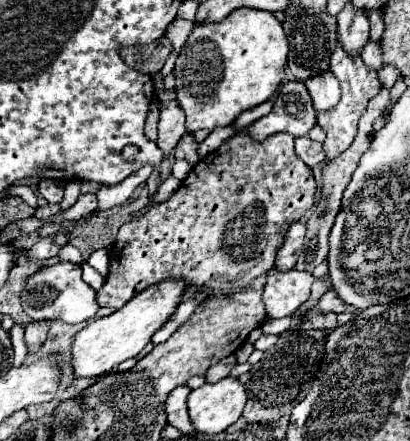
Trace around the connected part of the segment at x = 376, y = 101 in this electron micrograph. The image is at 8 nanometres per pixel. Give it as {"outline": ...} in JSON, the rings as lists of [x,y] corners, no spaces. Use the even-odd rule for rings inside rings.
{"outline":[[[383,88],[375,98],[371,98],[365,114],[361,116],[359,120],[359,130],[357,130],[357,136],[353,140],[353,144],[343,152],[339,154],[335,160],[329,160],[325,162],[323,166],[323,188],[321,188],[321,198],[317,202],[317,208],[313,208],[313,214],[311,218],[307,220],[307,234],[305,234],[305,244],[303,244],[303,250],[299,254],[299,260],[297,260],[297,270],[305,270],[305,272],[313,272],[315,266],[319,266],[327,252],[329,252],[329,242],[327,242],[327,234],[333,226],[335,218],[341,208],[341,196],[343,196],[343,190],[347,188],[349,180],[351,180],[351,174],[355,172],[357,164],[359,164],[359,158],[365,154],[365,150],[371,146],[371,140],[373,140],[373,120],[381,116],[381,110],[385,110],[385,106],[389,104],[389,90]]]}

